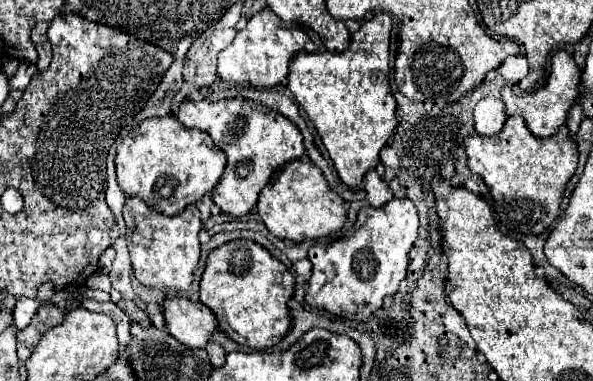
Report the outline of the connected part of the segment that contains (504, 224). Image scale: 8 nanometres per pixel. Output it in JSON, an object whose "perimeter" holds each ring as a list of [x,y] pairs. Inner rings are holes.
{"perimeter":[[[513,115],[493,137],[469,135],[465,151],[469,169],[481,175],[491,191],[499,229],[505,235],[541,235],[559,217],[565,185],[577,169],[577,147],[565,125],[553,137],[539,139],[531,135],[521,117]]]}

